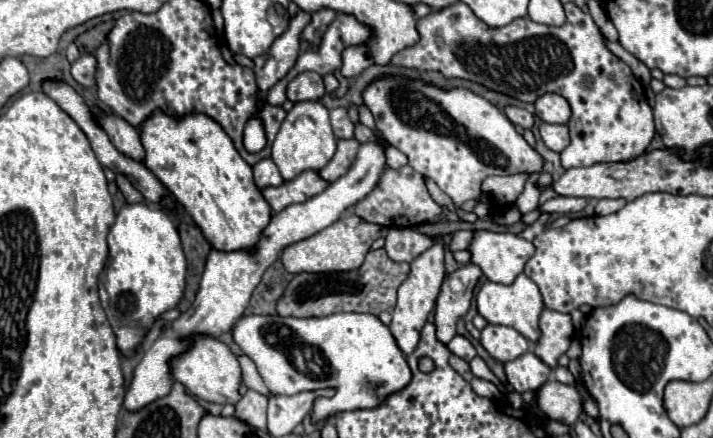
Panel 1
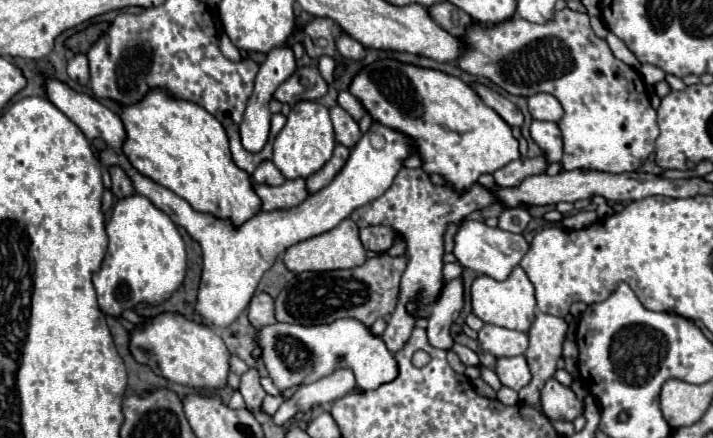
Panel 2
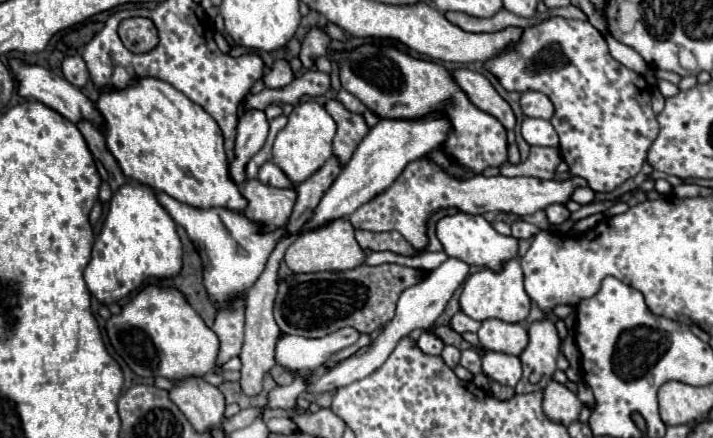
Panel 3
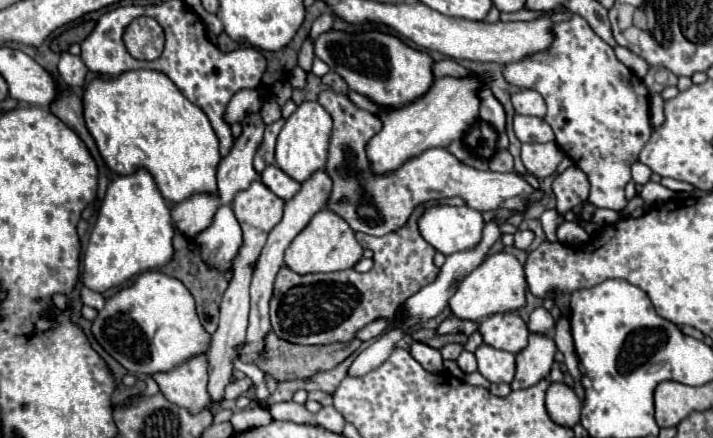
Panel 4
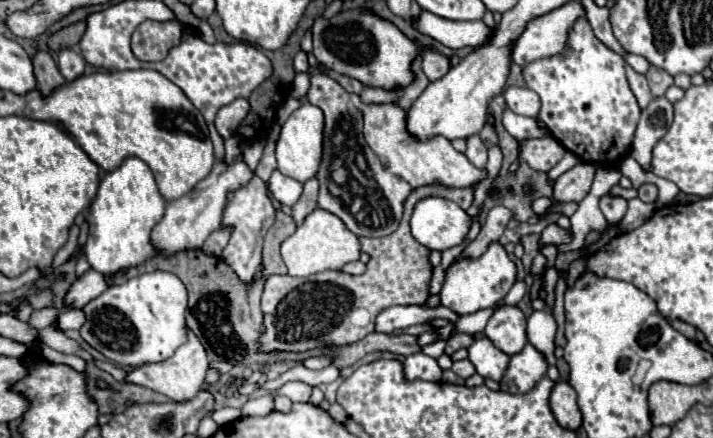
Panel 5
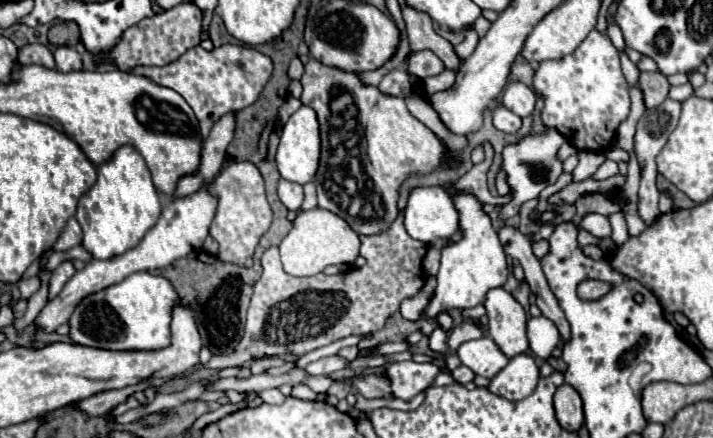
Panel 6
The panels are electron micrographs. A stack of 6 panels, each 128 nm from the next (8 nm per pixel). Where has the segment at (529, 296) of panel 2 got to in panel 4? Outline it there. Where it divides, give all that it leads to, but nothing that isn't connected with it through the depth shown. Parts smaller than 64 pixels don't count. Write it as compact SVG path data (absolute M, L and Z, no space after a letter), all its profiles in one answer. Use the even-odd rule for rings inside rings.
M496 252L488 256L474 272L470 272L462 284L458 286L456 294L450 298L452 314L464 320L480 320L498 312L514 312L526 306L526 278L522 264L506 252Z

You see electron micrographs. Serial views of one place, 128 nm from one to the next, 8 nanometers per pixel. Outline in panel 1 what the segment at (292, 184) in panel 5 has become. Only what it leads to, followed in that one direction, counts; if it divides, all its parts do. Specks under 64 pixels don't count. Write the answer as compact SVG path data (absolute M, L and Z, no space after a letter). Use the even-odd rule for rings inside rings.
M264 158L254 164L254 182L260 190L268 186L280 186L284 180L276 168L276 164L270 158Z

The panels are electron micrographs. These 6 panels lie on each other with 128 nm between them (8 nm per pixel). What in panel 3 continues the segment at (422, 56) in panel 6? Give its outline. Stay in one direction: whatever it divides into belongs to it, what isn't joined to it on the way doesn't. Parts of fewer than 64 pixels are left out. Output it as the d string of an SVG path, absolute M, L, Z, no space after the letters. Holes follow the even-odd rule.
M462 68L462 70L454 72L454 80L468 94L470 102L476 108L498 118L506 130L512 130L516 126L516 116L512 112L510 104L494 90L494 86L482 74Z

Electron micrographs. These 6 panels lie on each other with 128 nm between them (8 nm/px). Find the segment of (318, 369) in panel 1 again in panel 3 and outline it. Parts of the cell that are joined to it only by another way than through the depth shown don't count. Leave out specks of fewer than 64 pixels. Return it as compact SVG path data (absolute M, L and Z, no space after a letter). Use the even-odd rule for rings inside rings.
M340 328L322 338L304 338L296 334L280 334L276 342L276 364L294 376L308 374L322 366L330 356L358 342L356 328Z

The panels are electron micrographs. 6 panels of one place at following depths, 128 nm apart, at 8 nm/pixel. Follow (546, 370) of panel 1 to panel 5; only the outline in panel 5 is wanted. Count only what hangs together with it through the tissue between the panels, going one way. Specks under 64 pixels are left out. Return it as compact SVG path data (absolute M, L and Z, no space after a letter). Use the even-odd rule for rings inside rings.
M480 338L476 340L470 348L470 362L476 366L476 372L484 378L492 378L496 382L500 382L500 378L504 376L510 356L504 354L502 350L498 350L488 338Z

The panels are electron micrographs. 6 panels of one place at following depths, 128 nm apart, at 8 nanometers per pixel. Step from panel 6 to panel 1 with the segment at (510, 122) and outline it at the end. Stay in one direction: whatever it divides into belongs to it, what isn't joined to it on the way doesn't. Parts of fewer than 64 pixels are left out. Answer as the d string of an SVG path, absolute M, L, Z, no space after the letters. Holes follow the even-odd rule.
M542 124L540 134L542 134L544 144L554 152L562 152L570 144L568 128L562 124Z

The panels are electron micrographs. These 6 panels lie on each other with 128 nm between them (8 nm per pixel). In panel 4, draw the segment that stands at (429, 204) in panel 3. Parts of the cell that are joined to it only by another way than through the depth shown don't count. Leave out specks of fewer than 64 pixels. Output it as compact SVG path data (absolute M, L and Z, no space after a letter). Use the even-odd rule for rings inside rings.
M326 90L318 98L320 106L332 116L334 130L330 140L330 154L326 162L326 172L334 180L334 190L328 200L328 208L344 218L354 232L364 232L372 236L384 236L392 230L402 228L416 206L460 196L466 206L488 212L498 208L508 208L516 212L524 212L530 204L542 200L544 192L532 188L522 176L516 172L490 172L490 170L476 170L460 160L456 160L446 148L430 148L416 158L410 158L404 166L400 166L390 176L374 176L370 172L370 164L366 158L366 142L380 132L378 116L356 108L344 94L334 90Z

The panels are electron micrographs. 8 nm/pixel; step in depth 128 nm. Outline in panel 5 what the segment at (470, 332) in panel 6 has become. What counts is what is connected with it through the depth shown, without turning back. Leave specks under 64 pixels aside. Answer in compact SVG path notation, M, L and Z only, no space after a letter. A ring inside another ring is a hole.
M454 334L454 336L450 336L450 338L448 338L446 354L448 354L448 356L452 356L456 350L460 350L460 348L468 348L472 342L474 342L474 338L472 338L472 336L468 336L468 334Z

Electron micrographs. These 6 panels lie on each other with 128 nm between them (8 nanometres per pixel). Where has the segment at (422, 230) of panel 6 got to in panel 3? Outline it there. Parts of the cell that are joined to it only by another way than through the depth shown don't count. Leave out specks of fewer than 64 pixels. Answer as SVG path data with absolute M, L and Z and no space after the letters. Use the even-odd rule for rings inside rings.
M462 212L454 216L446 216L438 222L436 234L440 242L444 244L444 252L448 256L458 258L470 266L484 266L494 272L500 272L508 260L518 258L518 240L514 236L498 234L492 228L492 224L484 220L484 216L472 216L472 214L462 214Z

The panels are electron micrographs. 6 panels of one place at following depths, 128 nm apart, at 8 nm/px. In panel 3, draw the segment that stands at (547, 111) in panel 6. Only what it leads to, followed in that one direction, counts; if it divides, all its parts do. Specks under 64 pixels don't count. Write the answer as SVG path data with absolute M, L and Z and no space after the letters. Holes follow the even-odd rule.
M552 16L526 26L520 40L484 62L484 68L494 74L508 92L538 90L552 100L556 112L550 122L560 136L560 154L570 174L586 178L594 192L612 192L642 170L648 148L658 136L656 114L650 106L650 86L644 76L628 70L610 56L604 36L590 22Z

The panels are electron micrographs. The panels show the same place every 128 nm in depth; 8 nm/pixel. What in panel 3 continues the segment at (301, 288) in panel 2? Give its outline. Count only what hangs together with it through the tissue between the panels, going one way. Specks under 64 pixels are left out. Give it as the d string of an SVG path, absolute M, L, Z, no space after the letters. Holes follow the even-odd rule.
M398 264L382 266L358 266L344 272L316 272L316 274L292 274L278 286L274 318L282 332L320 338L328 332L336 332L344 326L352 326L358 332L372 334L380 326L392 320L398 296L418 284L422 272Z

